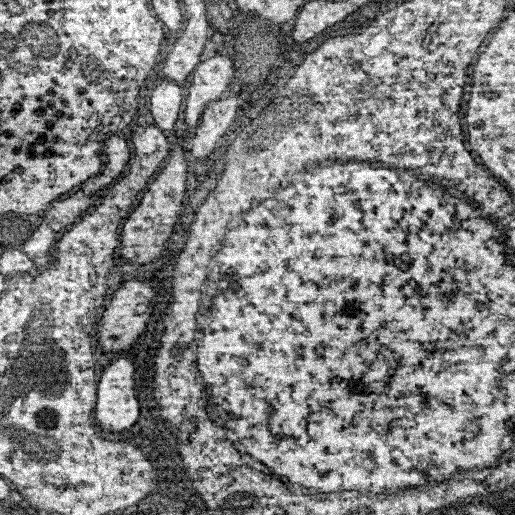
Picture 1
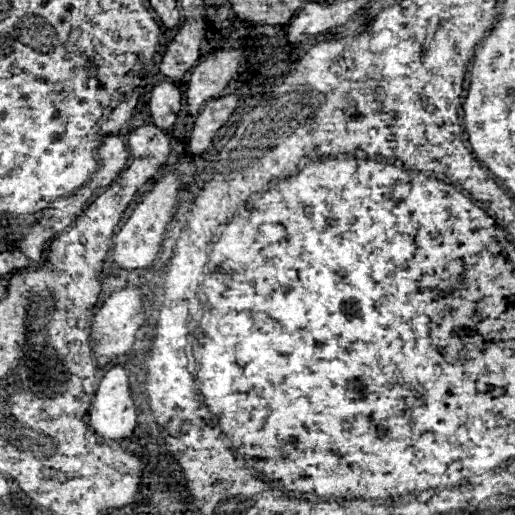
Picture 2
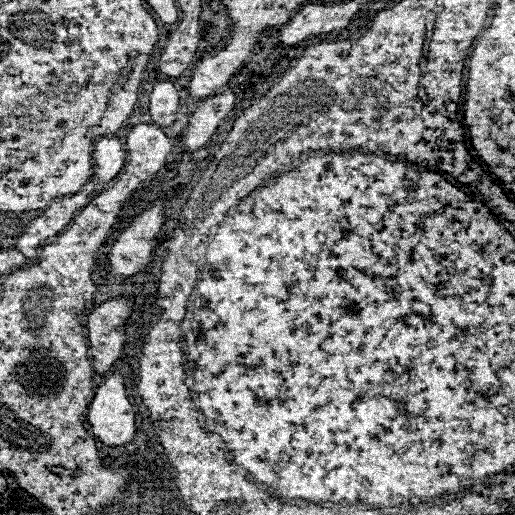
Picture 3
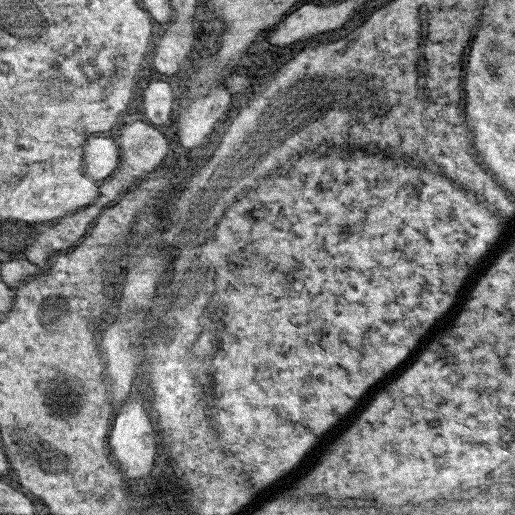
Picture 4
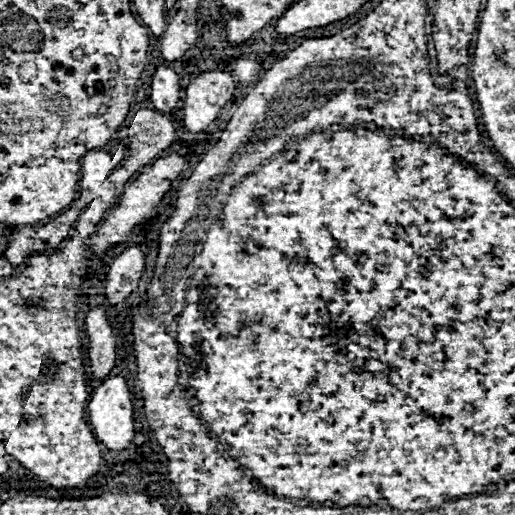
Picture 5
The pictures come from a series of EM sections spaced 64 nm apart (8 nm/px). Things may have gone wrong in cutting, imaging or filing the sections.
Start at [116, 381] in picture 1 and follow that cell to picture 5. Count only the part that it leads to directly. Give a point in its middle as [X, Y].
[111, 410]

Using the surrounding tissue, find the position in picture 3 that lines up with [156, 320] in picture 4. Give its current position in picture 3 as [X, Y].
[139, 305]

